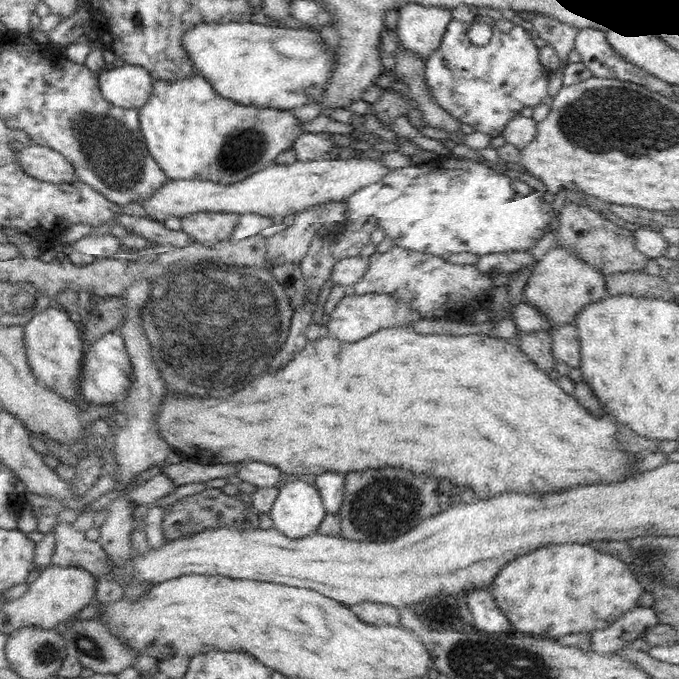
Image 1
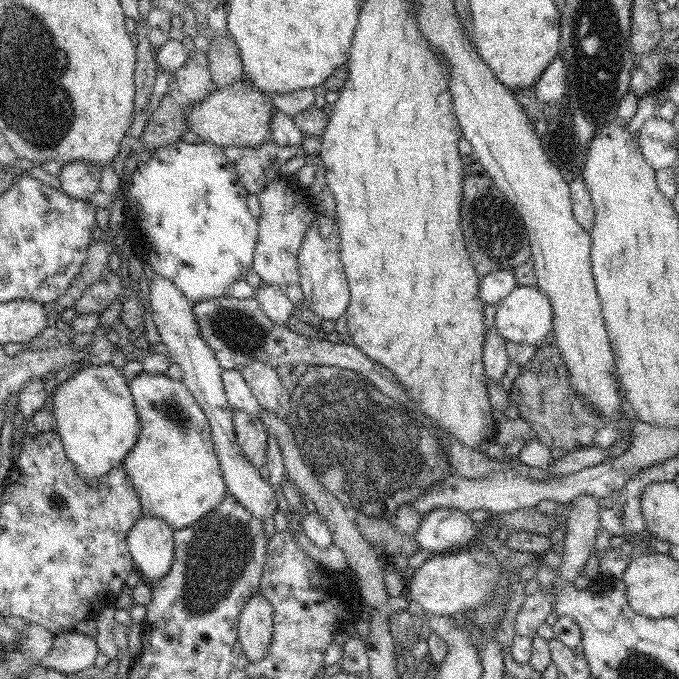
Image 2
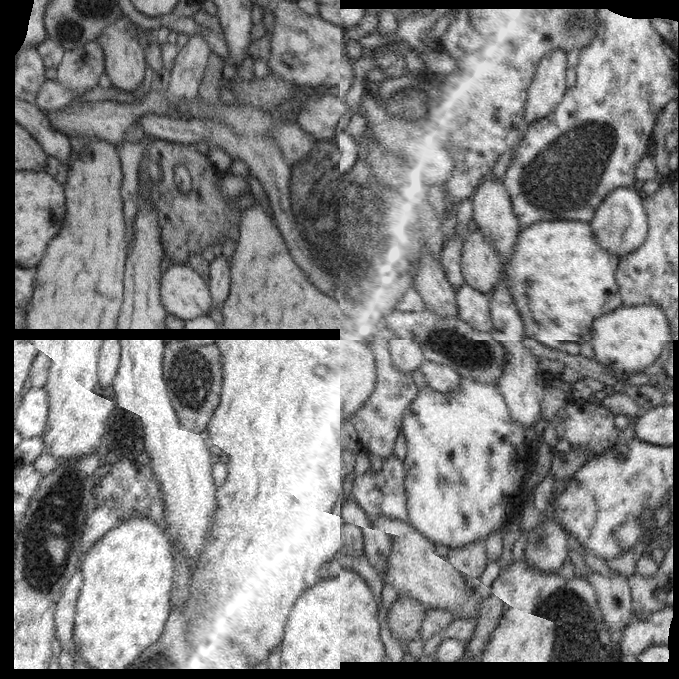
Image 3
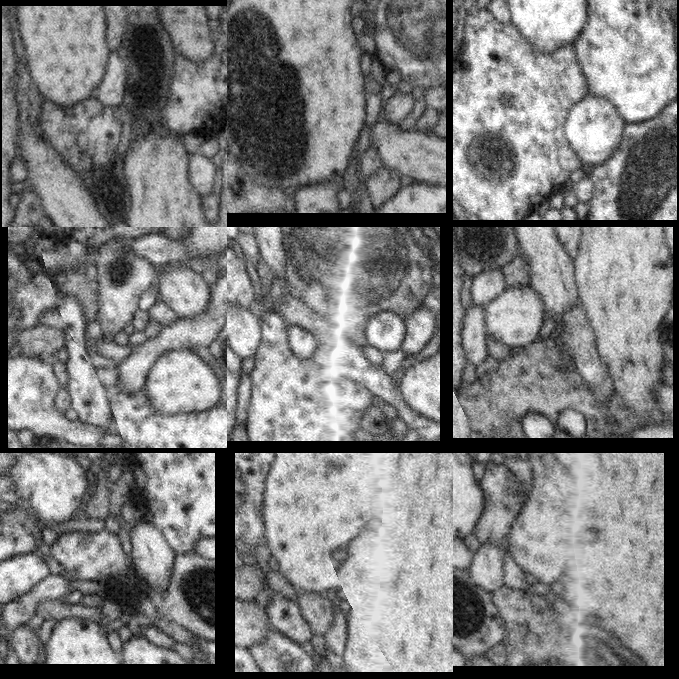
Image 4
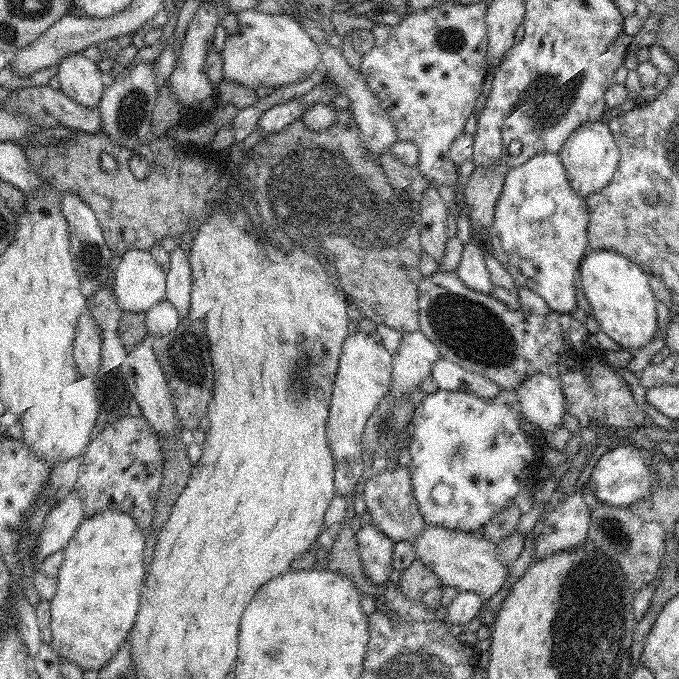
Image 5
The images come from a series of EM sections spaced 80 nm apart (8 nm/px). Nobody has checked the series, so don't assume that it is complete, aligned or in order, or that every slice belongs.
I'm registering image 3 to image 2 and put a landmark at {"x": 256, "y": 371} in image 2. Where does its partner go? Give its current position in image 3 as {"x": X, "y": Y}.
{"x": 448, "y": 319}

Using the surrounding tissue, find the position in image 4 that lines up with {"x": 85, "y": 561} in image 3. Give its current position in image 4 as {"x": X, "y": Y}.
{"x": 107, "y": 59}

